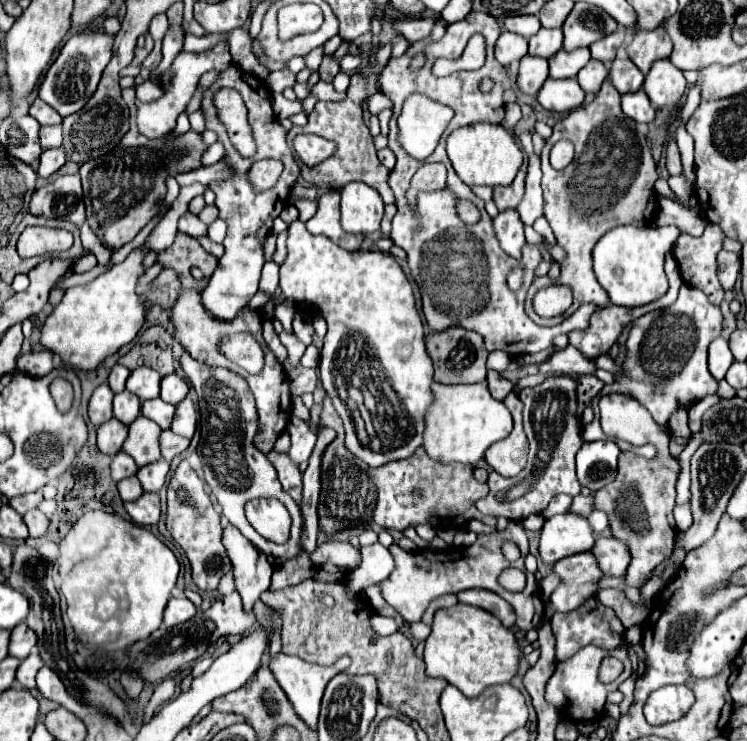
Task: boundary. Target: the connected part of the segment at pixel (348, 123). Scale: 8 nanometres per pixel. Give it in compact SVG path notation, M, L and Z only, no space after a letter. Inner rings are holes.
M359 73L351 75L351 83L347 89L347 97L343 101L319 101L315 105L315 109L309 113L309 123L305 127L293 127L287 135L287 143L291 145L293 137L299 133L311 133L311 135L319 135L325 139L333 139L337 143L337 153L333 157L329 157L327 161L315 165L315 167L307 167L303 163L299 163L301 167L301 177L309 183L315 185L319 189L341 189L345 183L351 181L363 181L369 187L377 189L383 197L385 203L395 203L393 191L387 183L389 177L389 169L385 165L381 165L381 161L377 159L377 149L373 145L373 137L363 121L363 99L369 95L369 85L371 85L371 95L375 93L375 85L377 85L379 75L371 73L371 83L369 79L361 77Z

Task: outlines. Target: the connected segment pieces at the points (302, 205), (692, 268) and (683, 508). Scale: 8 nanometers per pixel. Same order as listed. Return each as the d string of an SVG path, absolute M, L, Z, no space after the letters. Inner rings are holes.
M299 199L299 201L295 201L295 207L299 209L299 219L301 219L301 221L307 221L307 219L315 213L315 209L317 209L317 201Z
M709 223L701 237L681 235L673 247L673 257L679 265L681 279L691 287L701 289L709 303L719 305L723 301L721 283L717 283L717 253L723 249L725 233L721 227Z
M677 505L675 507L675 521L677 521L679 531L687 531L691 527L691 523L693 523L691 507L689 505Z

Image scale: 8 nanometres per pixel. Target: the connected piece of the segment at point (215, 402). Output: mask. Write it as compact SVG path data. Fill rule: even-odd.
M183 351L179 363L181 363L185 377L189 379L189 383L193 385L199 397L197 403L199 403L199 413L201 413L201 443L197 451L203 459L205 481L211 487L211 493L217 497L219 505L223 507L223 513L229 519L229 523L233 523L257 549L261 549L269 557L269 563L277 569L285 563L285 559L293 559L301 553L299 539L303 531L303 515L301 515L301 507L283 491L277 479L275 467L253 445L253 437L259 425L253 393L241 375L229 369L223 369L223 367L209 367L205 363L197 363L187 351ZM257 497L275 497L291 513L293 527L291 527L291 537L287 543L283 545L269 543L259 533L255 533L255 529L245 519L245 511L243 511L245 503Z

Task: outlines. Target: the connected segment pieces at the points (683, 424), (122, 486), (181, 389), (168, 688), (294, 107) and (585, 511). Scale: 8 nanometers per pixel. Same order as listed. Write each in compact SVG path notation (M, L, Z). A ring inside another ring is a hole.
M679 407L673 411L673 415L669 417L669 431L679 437L691 437L691 431L687 427L687 409L685 407Z
M127 477L127 479L119 481L119 493L121 493L123 501L133 501L133 499L141 497L143 489L141 489L139 479L137 477Z
M171 373L167 377L163 377L161 381L161 399L165 403L171 403L171 405L177 405L179 401L185 399L189 387L187 383L177 375L177 373Z
M165 679L165 681L155 689L155 693L153 693L153 697L151 697L149 705L145 707L145 715L147 715L147 717L151 717L151 715L155 713L155 709L157 709L161 703L165 703L165 701L169 701L169 699L173 697L173 693L175 693L173 679Z
M273 93L271 101L272 99L273 111L279 120L287 119L291 117L291 115L303 111L299 99L297 99L297 101L289 101L289 99L286 99L282 93Z
M575 495L575 497L573 497L573 503L571 503L571 507L569 507L569 513L587 517L591 511L593 511L593 501L591 501L591 497L583 497L583 495Z

